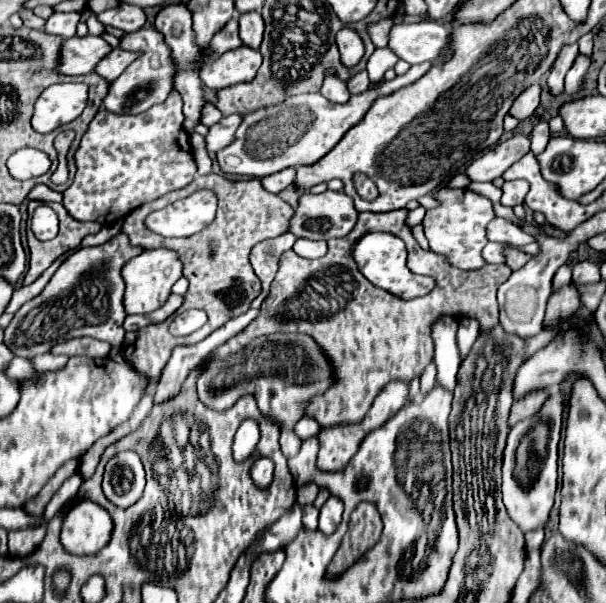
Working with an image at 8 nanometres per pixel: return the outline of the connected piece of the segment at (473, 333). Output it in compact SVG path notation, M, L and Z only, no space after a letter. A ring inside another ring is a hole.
M462 319L458 323L458 333L456 333L456 341L460 347L460 359L464 359L470 353L470 347L474 345L478 337L478 321L476 319Z

